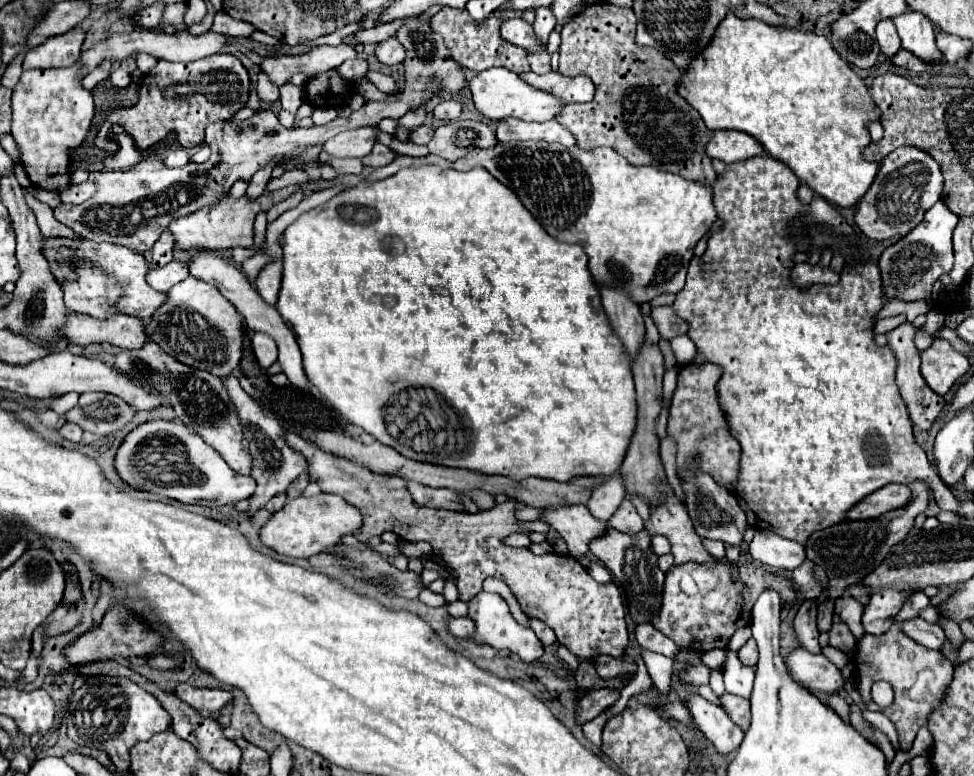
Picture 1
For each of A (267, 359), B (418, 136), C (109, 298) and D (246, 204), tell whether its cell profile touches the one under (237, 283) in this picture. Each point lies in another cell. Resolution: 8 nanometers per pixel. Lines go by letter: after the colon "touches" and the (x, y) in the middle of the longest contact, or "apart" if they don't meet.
A: touches (272, 338)
B: apart
C: apart
D: touches (208, 249)

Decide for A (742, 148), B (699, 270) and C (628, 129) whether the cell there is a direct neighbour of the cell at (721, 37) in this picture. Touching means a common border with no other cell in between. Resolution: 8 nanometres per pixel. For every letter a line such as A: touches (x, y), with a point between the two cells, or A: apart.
A: touches (745, 132)
B: touches (785, 165)
C: touches (691, 105)

